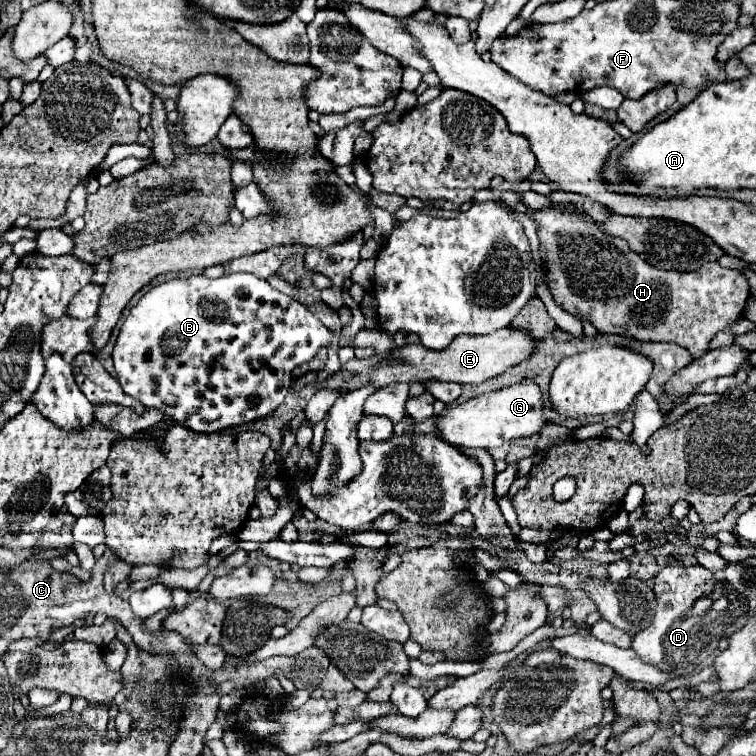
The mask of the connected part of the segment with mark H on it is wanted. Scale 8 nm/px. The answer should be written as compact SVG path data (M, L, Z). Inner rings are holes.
M549 206L535 210L531 218L537 222L539 242L547 250L545 284L553 300L579 322L591 322L601 334L621 334L641 342L675 342L689 350L693 358L699 358L709 350L709 342L719 330L727 330L743 318L743 308L751 292L745 274L739 270L721 268L717 262L703 264L699 272L659 270L635 254L623 238L609 238L599 224L587 222L575 212Z

